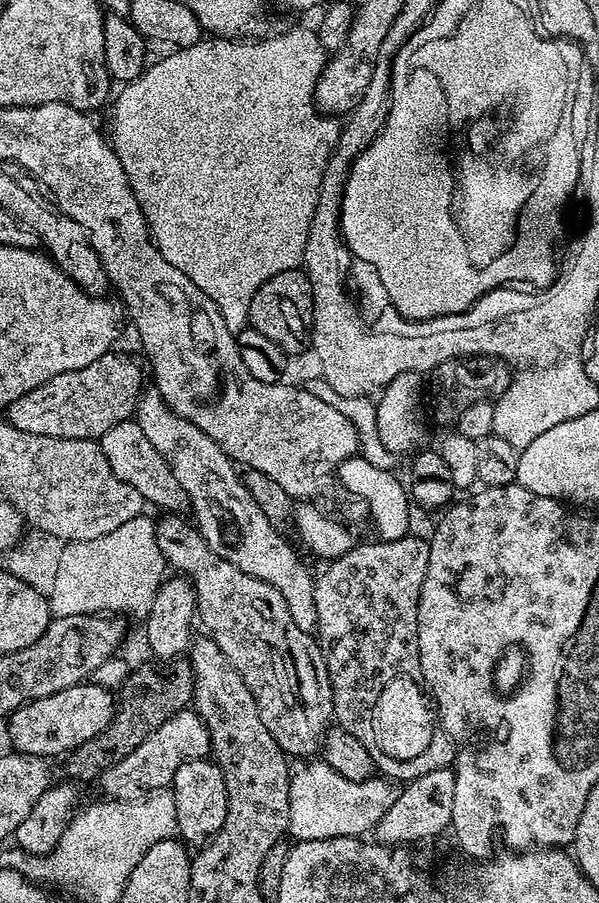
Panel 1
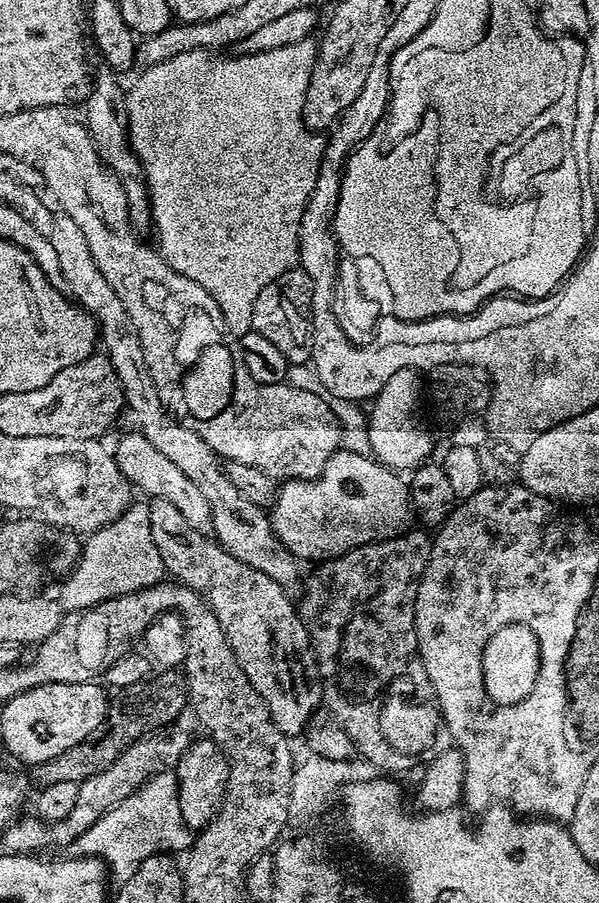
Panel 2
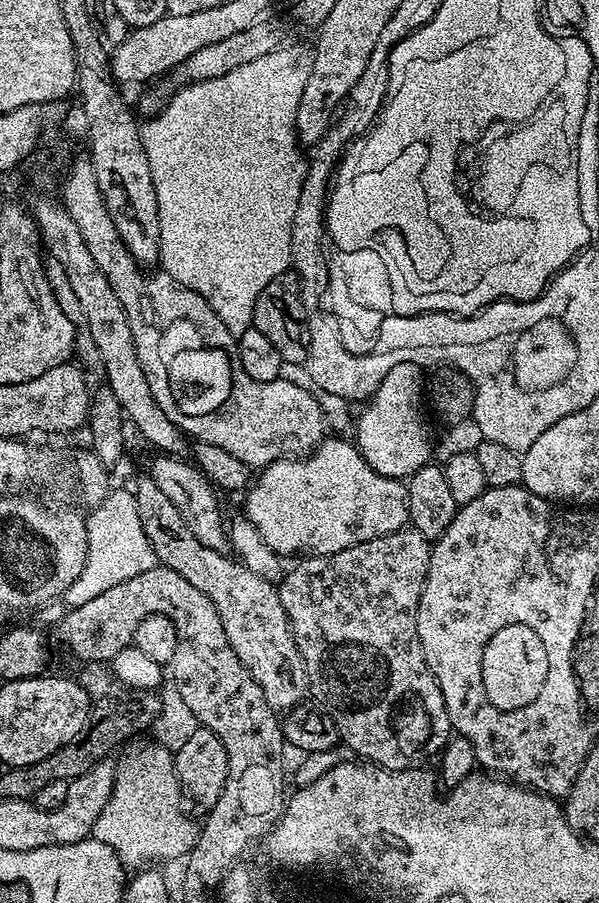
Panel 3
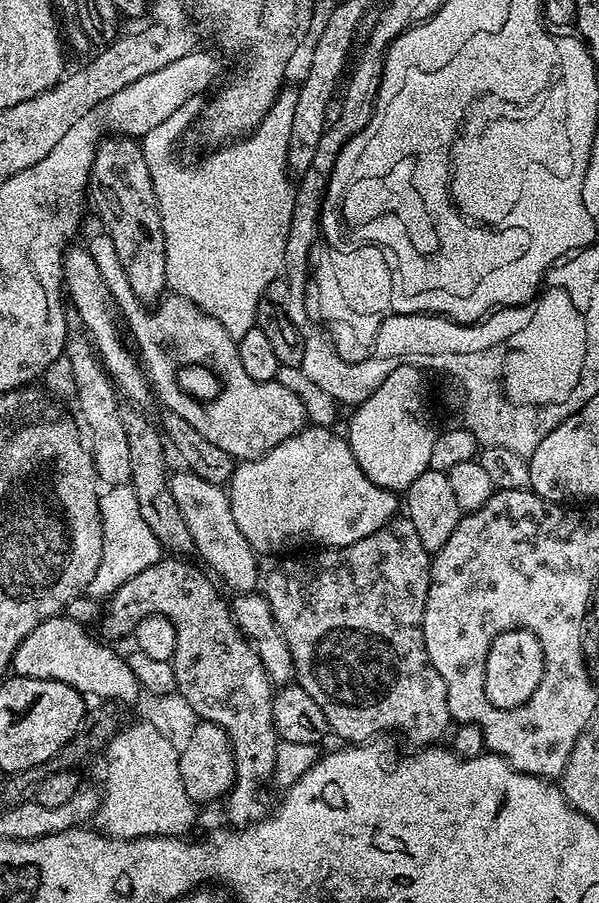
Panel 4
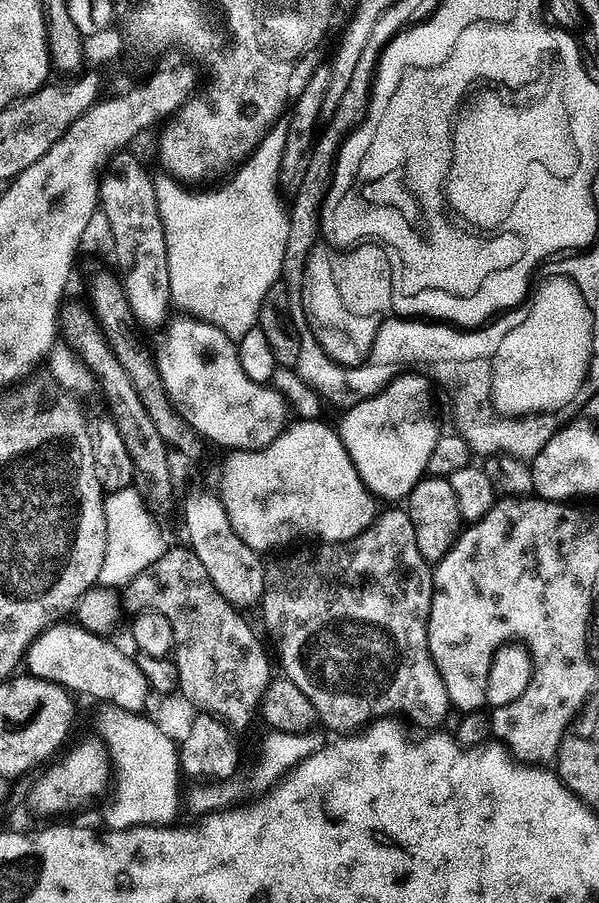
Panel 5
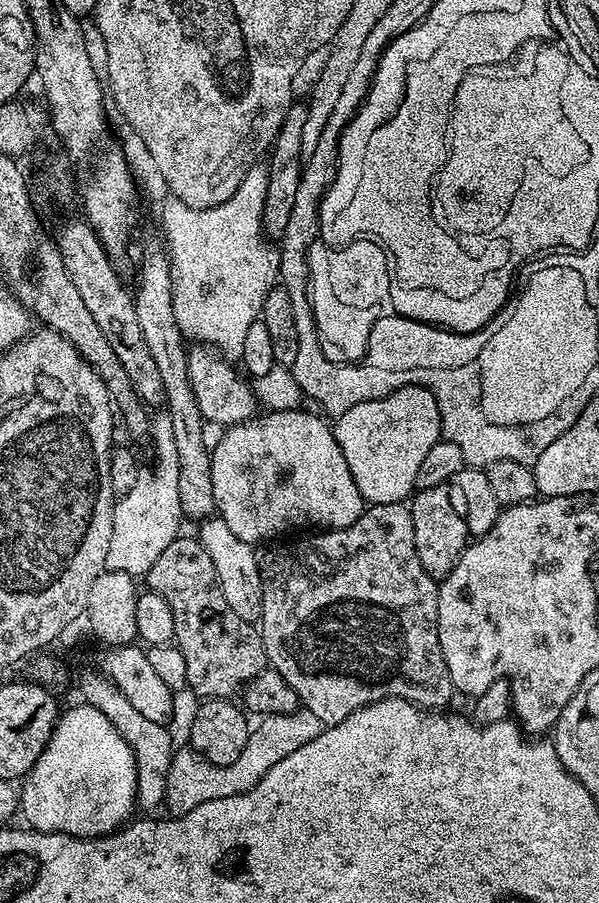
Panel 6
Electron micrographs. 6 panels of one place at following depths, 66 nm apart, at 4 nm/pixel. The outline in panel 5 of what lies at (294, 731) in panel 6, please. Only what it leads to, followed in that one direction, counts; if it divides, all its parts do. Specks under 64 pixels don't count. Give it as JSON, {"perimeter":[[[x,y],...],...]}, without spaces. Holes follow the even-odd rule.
{"perimeter":[[[269,731],[267,733],[269,736],[260,744],[260,753],[257,754],[256,761],[253,762],[252,769],[249,772],[241,771],[239,774],[228,776],[224,780],[193,783],[196,785],[189,792],[187,789],[186,795],[183,797],[183,807],[196,812],[195,814],[207,814],[210,812],[220,812],[223,808],[231,808],[239,805],[241,802],[248,802],[253,798],[263,796],[265,792],[269,792],[298,762],[310,758],[310,754],[314,754],[320,748],[325,747],[325,733],[323,731],[320,731],[321,733],[316,731]]]}

